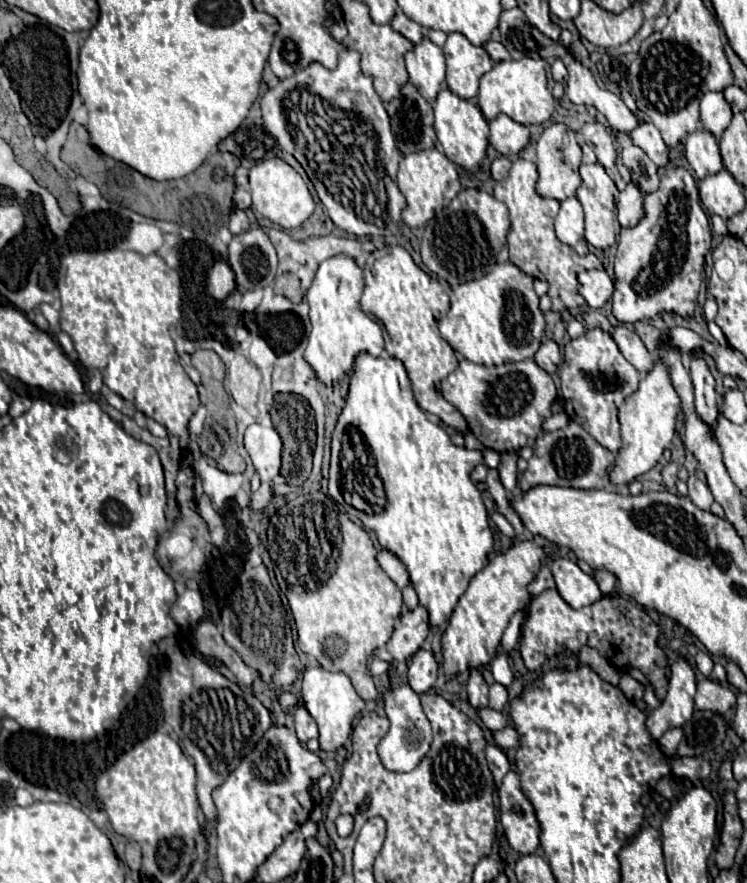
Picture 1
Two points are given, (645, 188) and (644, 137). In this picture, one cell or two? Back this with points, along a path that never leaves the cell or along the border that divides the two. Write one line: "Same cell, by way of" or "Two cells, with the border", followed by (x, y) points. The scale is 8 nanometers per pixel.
Two cells, with the border (630, 133), (634, 144), (642, 148), (658, 168)

